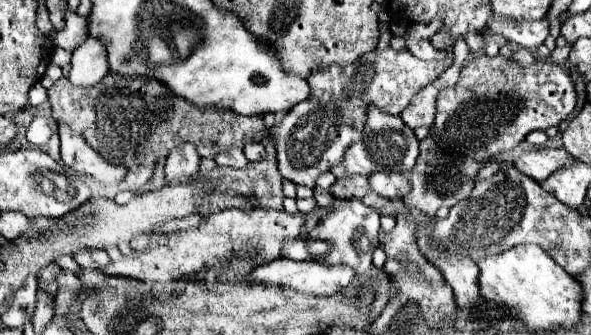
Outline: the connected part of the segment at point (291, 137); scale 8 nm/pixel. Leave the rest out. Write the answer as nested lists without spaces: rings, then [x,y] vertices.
[[[385,48],[383,52],[373,50],[349,66],[333,64],[311,74],[307,78],[311,96],[295,104],[283,122],[273,128],[281,176],[295,184],[313,188],[319,174],[337,166],[343,160],[345,150],[361,138],[369,106],[377,106],[379,110],[387,110],[397,116],[411,102],[411,98],[421,88],[431,84],[443,70],[443,62],[425,62],[415,58],[409,50],[395,52]]]

